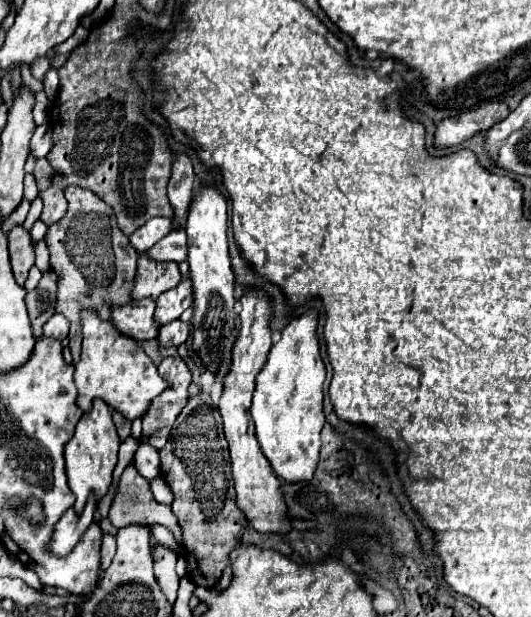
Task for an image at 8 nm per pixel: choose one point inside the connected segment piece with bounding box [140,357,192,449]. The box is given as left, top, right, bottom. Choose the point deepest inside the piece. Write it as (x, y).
(156, 425)

